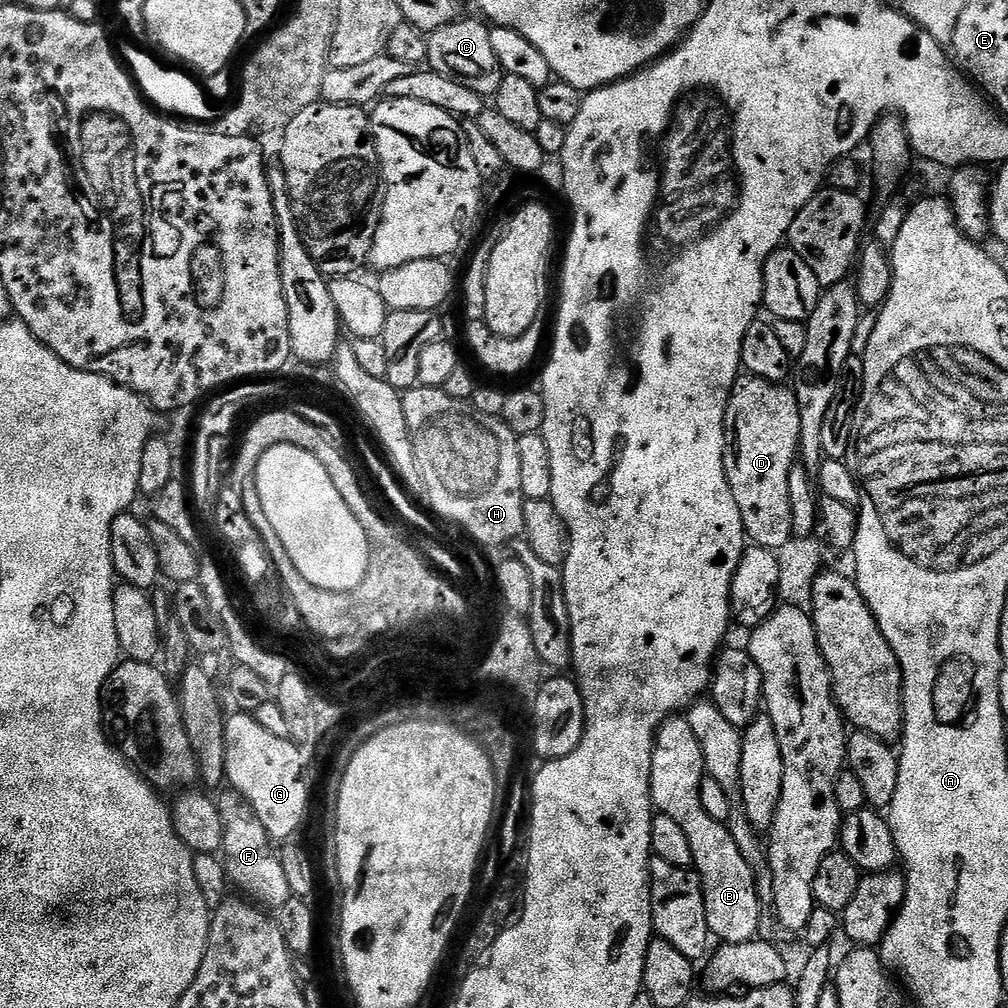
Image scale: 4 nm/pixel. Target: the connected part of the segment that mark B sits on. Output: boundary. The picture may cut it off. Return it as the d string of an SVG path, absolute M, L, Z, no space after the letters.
M687 719L665 720L656 733L656 745L652 751L650 790L653 809L659 815L674 818L690 841L694 871L700 877L704 891L709 933L726 944L754 940L757 939L761 911L755 876L750 866L746 866L746 858L742 858L742 850L738 850L727 824L719 824L702 810L700 787L705 775L702 746L698 738L694 738L694 730L690 730Z

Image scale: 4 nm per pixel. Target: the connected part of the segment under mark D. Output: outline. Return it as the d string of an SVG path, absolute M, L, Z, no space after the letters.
M741 375L737 379L736 385L732 387L732 392L728 396L728 403L724 409L724 469L730 490L734 494L734 502L738 502L738 514L742 514L742 526L744 527L745 537L753 545L775 550L786 544L794 535L791 528L790 514L790 491L789 479L793 465L797 463L800 451L800 422L798 400L795 398L793 389L787 383L758 378L757 376Z

